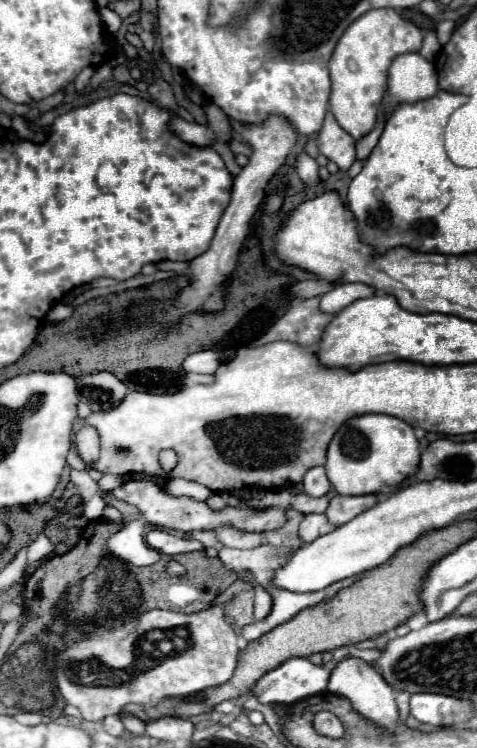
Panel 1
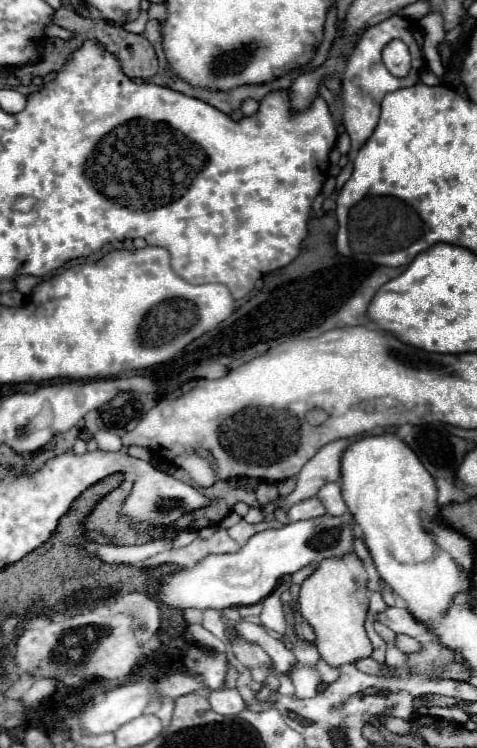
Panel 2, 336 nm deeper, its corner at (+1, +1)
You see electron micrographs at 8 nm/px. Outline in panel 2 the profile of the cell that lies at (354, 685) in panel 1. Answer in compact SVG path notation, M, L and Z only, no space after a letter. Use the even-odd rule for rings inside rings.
M348 554L348 558L342 560L330 558L328 562L320 562L318 570L300 586L300 614L312 624L316 632L316 648L322 660L332 668L372 656L372 644L364 628L368 612L366 582L368 576L364 564L354 554Z

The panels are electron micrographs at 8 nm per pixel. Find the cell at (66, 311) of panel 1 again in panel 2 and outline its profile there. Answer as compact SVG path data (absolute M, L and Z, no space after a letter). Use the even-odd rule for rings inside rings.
M24 276L24 278L18 278L18 292L22 292L24 296L30 294L38 284L40 284L40 278L32 278L32 276Z

